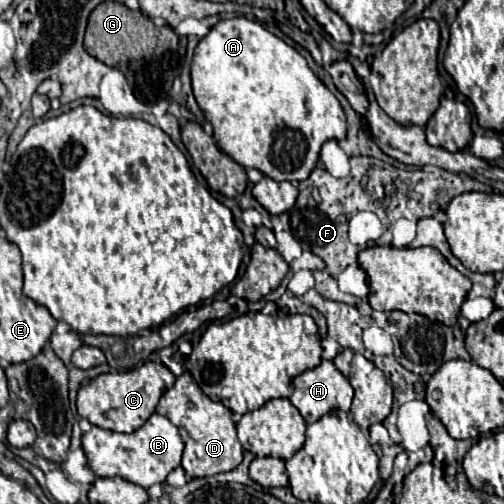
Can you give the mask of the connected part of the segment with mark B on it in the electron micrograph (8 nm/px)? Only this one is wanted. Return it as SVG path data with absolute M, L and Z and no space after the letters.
M152 414L148 422L132 434L118 434L92 426L92 430L82 436L82 448L88 458L88 466L96 476L120 476L132 484L150 488L152 484L162 484L166 476L180 466L184 442L178 434L178 428L174 428L166 416Z

